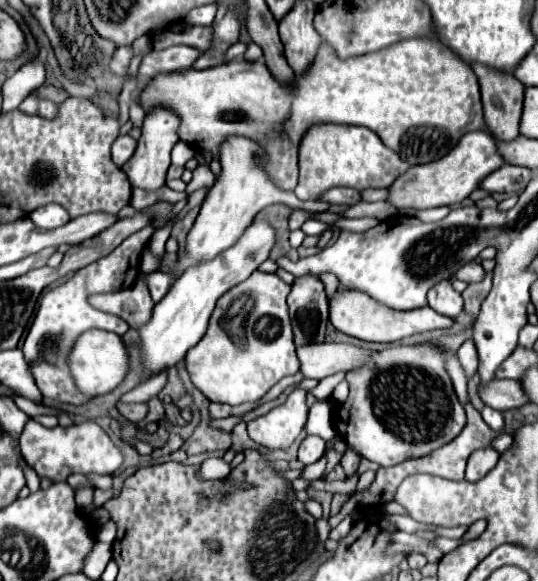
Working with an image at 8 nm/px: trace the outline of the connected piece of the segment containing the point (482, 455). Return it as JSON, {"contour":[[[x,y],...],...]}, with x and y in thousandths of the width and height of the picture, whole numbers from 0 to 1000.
{"contour":[[[914,771],[881,776],[868,793],[866,809],[870,811],[866,811],[866,824],[870,828],[896,824],[926,797],[926,787],[929,787],[929,780]]]}

